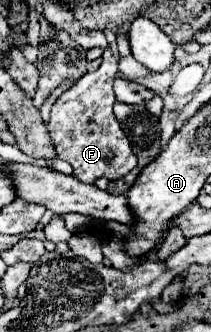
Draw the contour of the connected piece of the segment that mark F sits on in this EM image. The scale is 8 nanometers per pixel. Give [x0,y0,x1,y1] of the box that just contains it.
[48,46,136,184]

